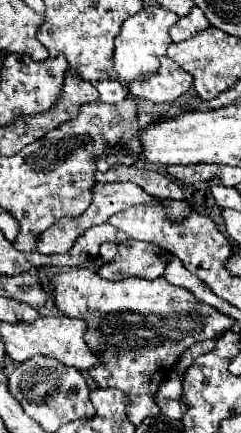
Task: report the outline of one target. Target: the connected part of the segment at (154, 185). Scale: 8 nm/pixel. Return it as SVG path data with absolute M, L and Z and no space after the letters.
M117 162L113 164L105 174L97 174L99 182L135 182L141 186L147 194L155 198L169 198L169 200L185 200L185 192L179 184L169 180L167 176L149 170L141 164L129 164L129 162Z

